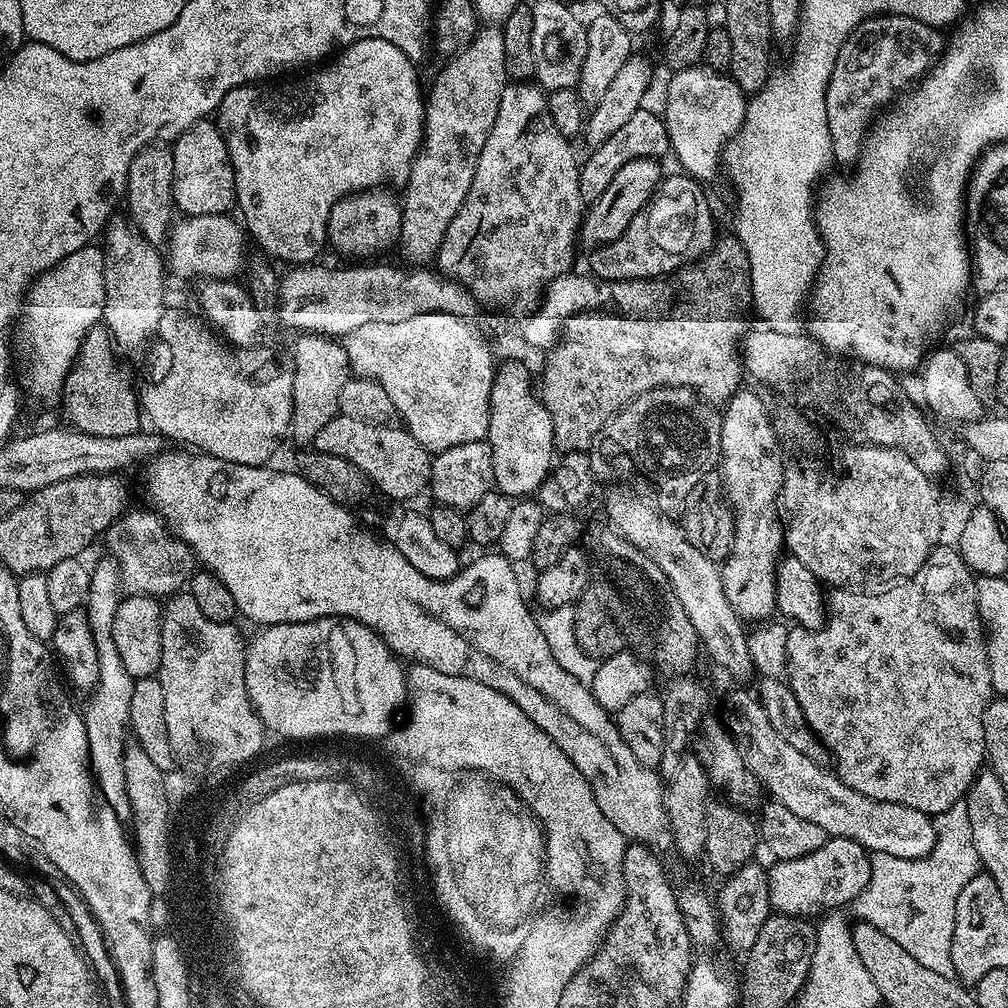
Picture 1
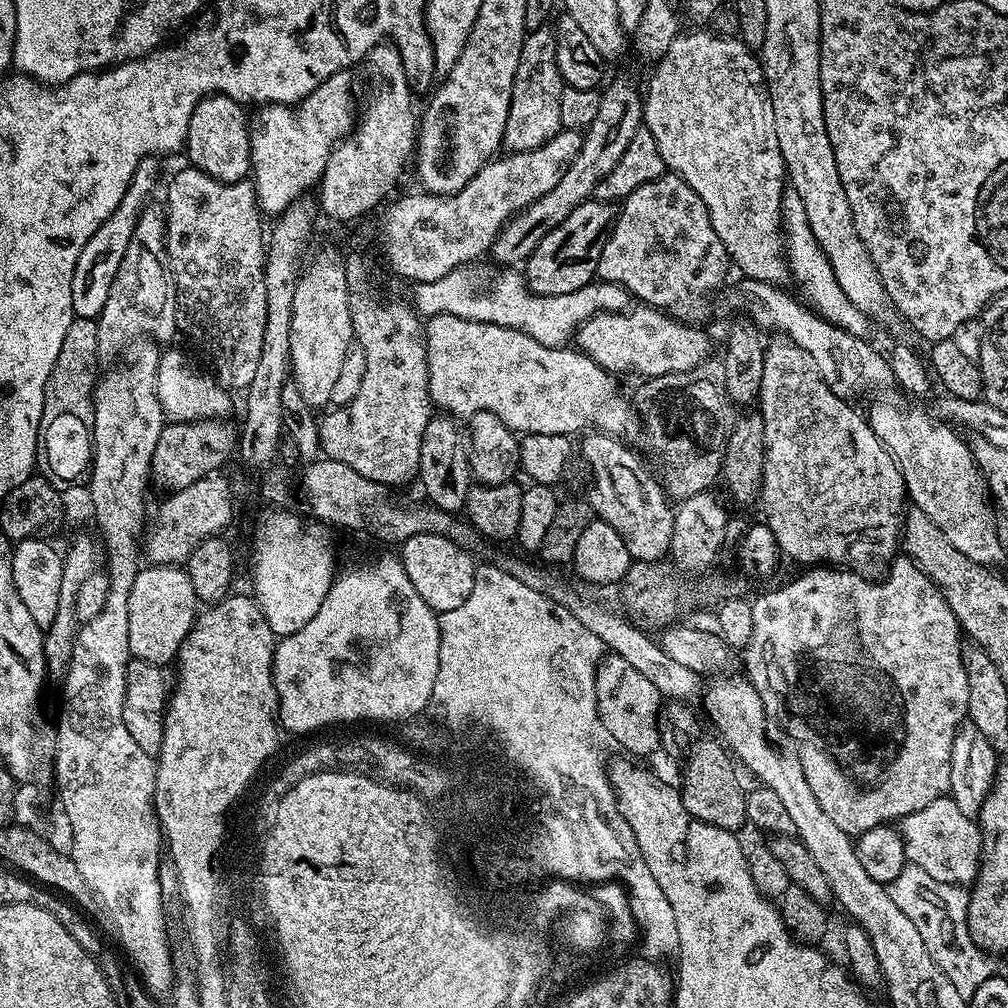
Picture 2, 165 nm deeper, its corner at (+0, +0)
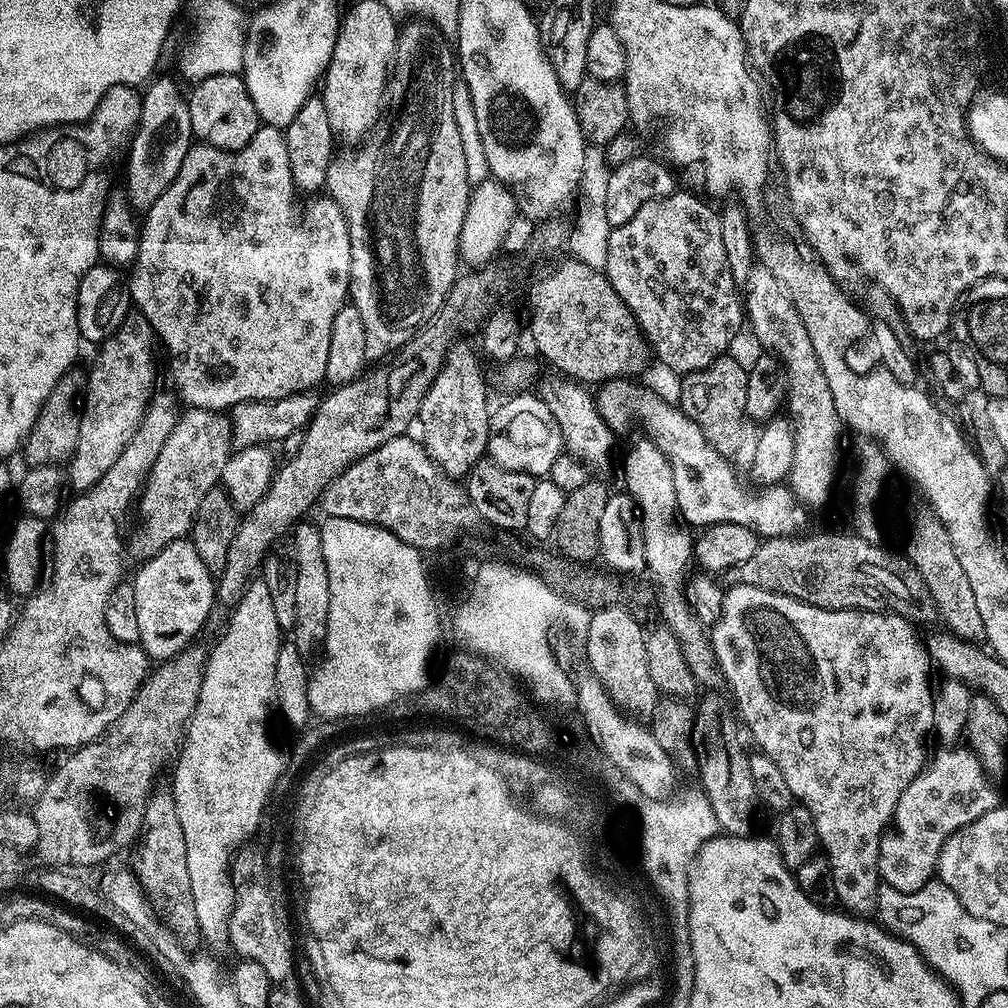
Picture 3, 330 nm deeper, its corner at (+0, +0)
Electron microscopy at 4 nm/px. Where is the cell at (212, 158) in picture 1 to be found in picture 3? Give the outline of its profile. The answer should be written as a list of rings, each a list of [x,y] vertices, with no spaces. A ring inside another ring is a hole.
[[[218,74],[199,81],[193,88],[196,89],[192,93],[189,91],[186,96],[193,137],[227,152],[246,147],[250,138],[254,138],[256,131],[261,128],[262,121],[250,98],[243,75]]]

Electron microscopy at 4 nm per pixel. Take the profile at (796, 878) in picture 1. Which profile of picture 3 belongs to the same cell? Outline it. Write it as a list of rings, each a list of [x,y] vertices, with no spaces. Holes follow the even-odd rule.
[[[944,746],[939,750],[937,756],[935,753],[925,763],[923,772],[914,778],[914,782],[906,786],[902,798],[898,798],[890,827],[880,839],[880,879],[899,892],[913,892],[929,883],[937,875],[940,850],[949,834],[982,818],[982,814],[998,804],[992,789],[993,781],[971,748]]]

